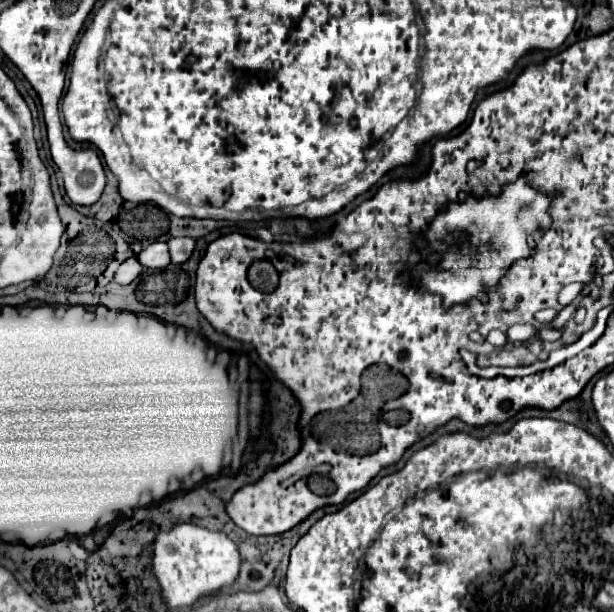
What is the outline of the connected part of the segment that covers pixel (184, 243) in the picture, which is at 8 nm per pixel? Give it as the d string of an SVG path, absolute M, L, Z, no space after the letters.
M170 238L168 246L172 254L172 264L184 264L196 250L196 240L194 238Z

